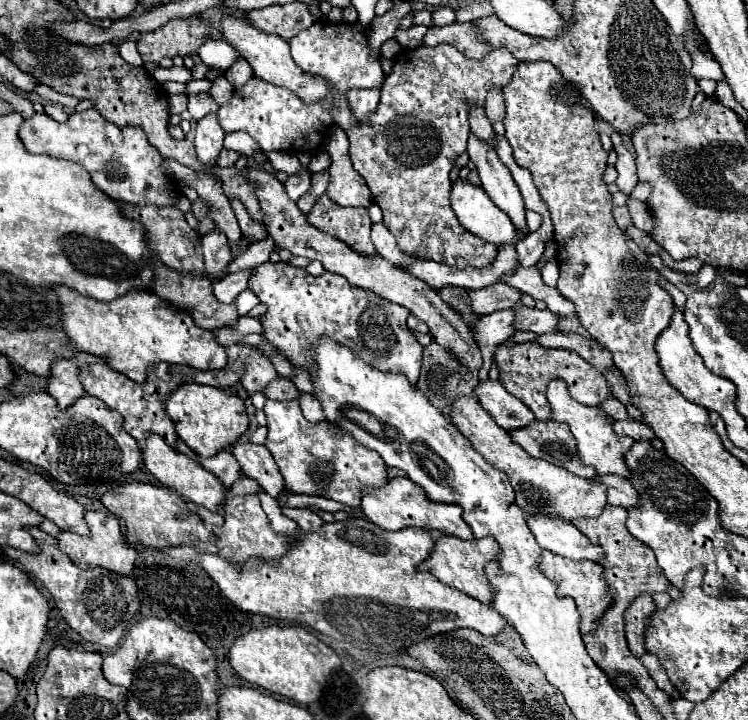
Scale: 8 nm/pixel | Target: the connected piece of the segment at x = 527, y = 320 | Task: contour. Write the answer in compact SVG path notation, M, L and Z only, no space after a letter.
M518 303L514 311L516 311L516 329L534 331L542 335L542 333L554 333L558 327L558 317L548 309L538 311L538 309L528 309L522 303Z

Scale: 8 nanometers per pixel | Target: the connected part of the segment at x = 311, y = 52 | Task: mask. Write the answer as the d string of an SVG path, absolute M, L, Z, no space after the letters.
M314 21L308 29L300 31L290 39L292 59L296 65L314 75L322 75L328 83L332 83L338 91L348 93L354 87L382 87L386 75L380 67L380 57L370 49L366 27L360 23L360 31L356 31L348 23L326 23Z

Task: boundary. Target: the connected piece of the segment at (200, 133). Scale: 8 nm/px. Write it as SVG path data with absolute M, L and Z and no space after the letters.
M208 113L196 123L196 139L194 139L196 153L198 153L200 163L206 169L210 169L216 163L218 153L222 149L222 141L224 141L224 131L218 123L216 113Z

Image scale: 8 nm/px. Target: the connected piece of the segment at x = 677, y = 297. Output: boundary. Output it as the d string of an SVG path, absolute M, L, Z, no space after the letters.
M664 281L664 289L672 295L672 299L674 299L674 305L676 305L676 309L684 309L684 303L686 303L686 295L678 289L678 287L674 287L674 285L670 285L668 281Z

